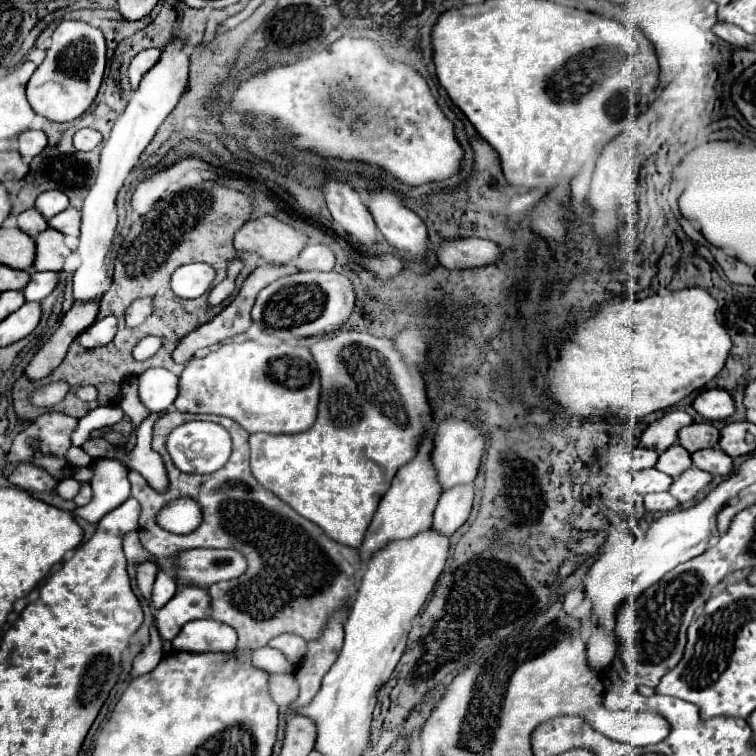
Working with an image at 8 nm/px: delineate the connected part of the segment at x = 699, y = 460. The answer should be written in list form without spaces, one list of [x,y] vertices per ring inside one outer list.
[[[709,447],[693,453],[693,467],[717,477],[725,477],[733,471],[733,459],[725,455],[719,447]]]

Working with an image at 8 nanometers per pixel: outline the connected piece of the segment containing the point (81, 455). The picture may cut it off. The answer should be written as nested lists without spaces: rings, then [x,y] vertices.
[[[71,447],[69,453],[67,453],[67,459],[69,459],[69,465],[73,465],[73,467],[91,465],[91,461],[93,461],[81,447]]]

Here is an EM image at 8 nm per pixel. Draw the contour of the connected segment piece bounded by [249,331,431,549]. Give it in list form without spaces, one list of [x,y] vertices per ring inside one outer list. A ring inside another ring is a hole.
[[[339,331],[321,337],[309,349],[321,375],[317,421],[311,429],[293,435],[253,433],[249,437],[251,471],[265,489],[275,493],[301,517],[319,525],[327,537],[357,549],[395,473],[417,455],[419,443],[427,431],[431,413],[425,385],[419,371],[411,363],[405,363],[405,357],[389,339],[359,331]]]

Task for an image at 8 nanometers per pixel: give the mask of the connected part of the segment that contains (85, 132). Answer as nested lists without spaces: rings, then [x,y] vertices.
[[[79,129],[73,137],[73,145],[77,151],[91,151],[103,141],[103,135],[95,129]]]

